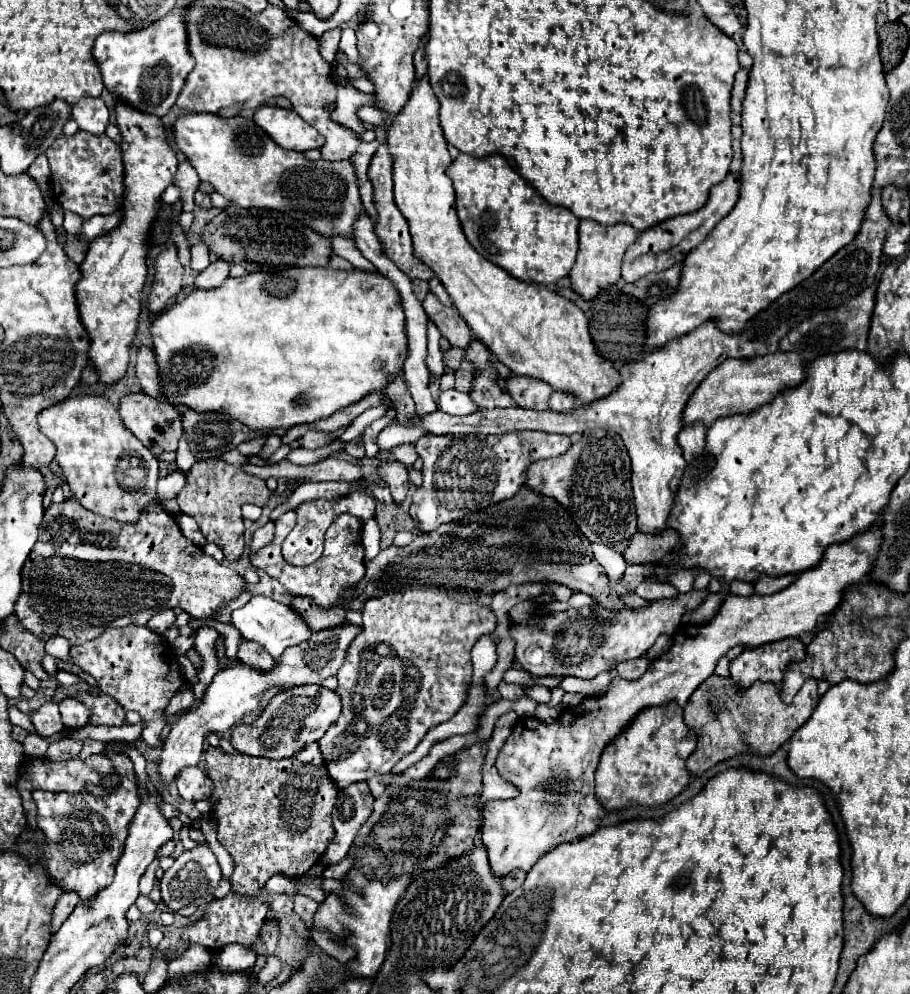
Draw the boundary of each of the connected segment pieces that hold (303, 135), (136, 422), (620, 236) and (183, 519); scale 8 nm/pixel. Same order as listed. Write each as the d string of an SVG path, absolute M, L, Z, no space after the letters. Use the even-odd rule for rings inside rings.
M260 106L254 122L260 124L280 148L306 152L324 146L324 136L314 126L308 126L308 122L304 122L294 110Z
M142 392L138 394L126 394L120 400L120 418L124 426L154 454L162 454L168 450L176 450L178 442L182 438L182 422L180 422L180 412L172 410L172 406L164 406L164 402L146 396Z
M580 220L580 248L576 256L576 264L572 266L570 280L572 280L572 290L580 294L584 300L594 300L602 290L610 290L614 284L620 280L620 264L624 258L626 248L636 240L636 232L632 226L600 226L596 222Z
M178 514L178 516L176 516L176 522L178 522L182 534L184 534L190 542L194 542L196 546L204 546L204 544L206 544L206 538L198 532L198 526L196 526L196 520L194 520L194 518L188 518L188 516L184 516L184 514Z

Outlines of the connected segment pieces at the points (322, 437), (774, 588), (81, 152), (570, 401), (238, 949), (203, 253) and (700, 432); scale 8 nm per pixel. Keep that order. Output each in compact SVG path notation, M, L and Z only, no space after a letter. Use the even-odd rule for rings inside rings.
M310 430L310 432L306 432L302 438L298 438L298 442L300 442L300 448L316 450L316 448L320 448L320 446L330 444L332 440L328 438L326 432L314 432L314 430Z
M786 574L786 576L780 576L780 578L772 578L772 576L760 576L756 582L754 582L754 588L756 588L756 594L774 594L774 592L780 592L784 588L788 588L792 582L796 580L796 574Z
M78 130L72 136L58 136L46 150L50 162L52 190L58 204L82 218L96 214L114 214L122 208L124 198L124 164L122 150L106 134L94 136Z
M552 392L550 402L548 402L548 408L554 412L568 412L576 406L578 406L578 402L574 398L570 398L568 394L558 394L558 392Z
M230 944L230 946L224 946L222 950L214 952L212 954L212 966L218 966L218 970L228 970L228 972L244 972L248 968L254 966L254 952L244 948L244 946L238 946L238 944Z
M198 242L194 244L192 248L192 262L190 262L190 268L194 272L202 272L208 264L210 264L210 258L208 258L208 246L204 242Z
M702 422L684 426L678 432L678 444L682 448L686 462L692 462L692 458L696 458L704 452L704 438L706 438L706 426Z

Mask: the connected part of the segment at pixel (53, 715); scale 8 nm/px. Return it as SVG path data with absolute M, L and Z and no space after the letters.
M48 700L46 704L40 706L40 710L30 714L36 734L42 738L48 738L52 734L56 734L58 730L62 730L62 724L58 724L58 704Z

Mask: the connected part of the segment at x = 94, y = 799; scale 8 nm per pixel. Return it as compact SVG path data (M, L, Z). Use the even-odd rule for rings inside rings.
M104 750L104 754L110 758L116 774L120 776L118 790L104 796L94 796L90 792L32 792L32 798L38 806L38 828L44 832L42 866L48 874L48 880L60 886L64 892L76 892L84 902L92 900L100 890L112 884L116 862L124 852L128 824L140 804L132 760L124 752Z

